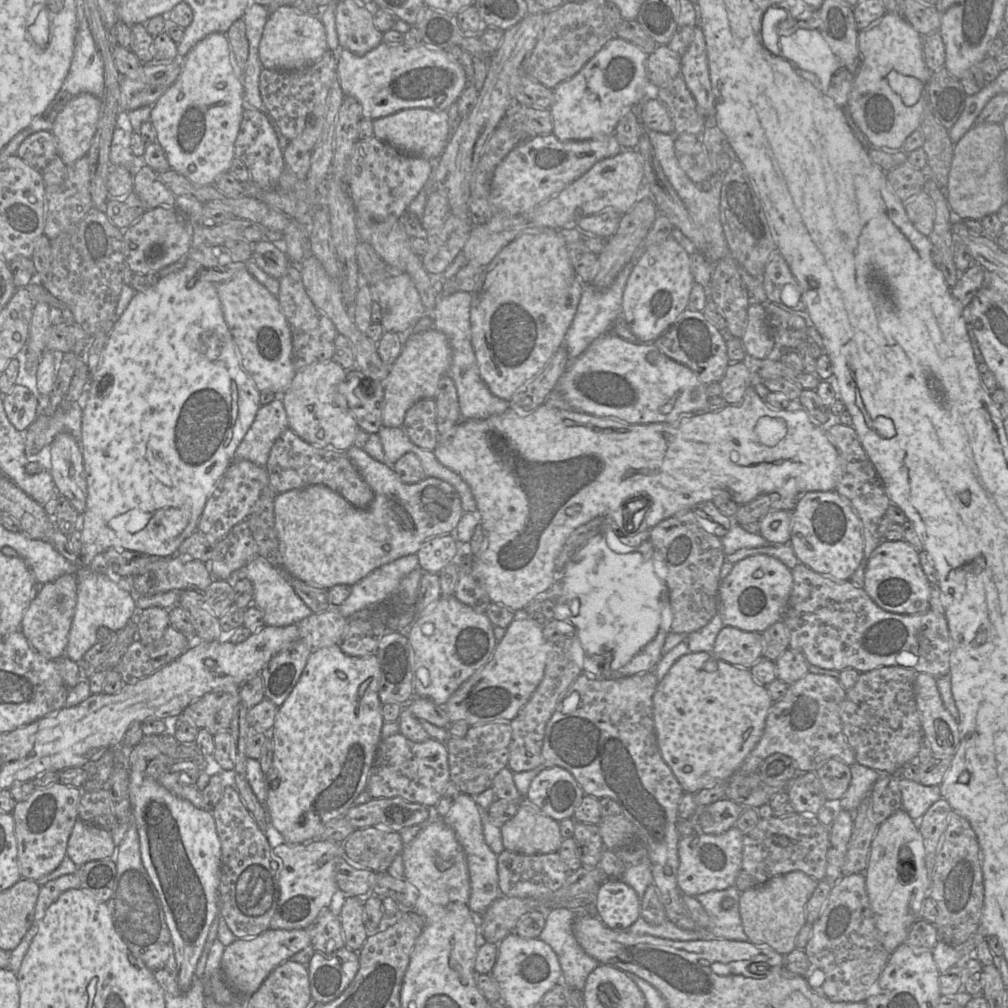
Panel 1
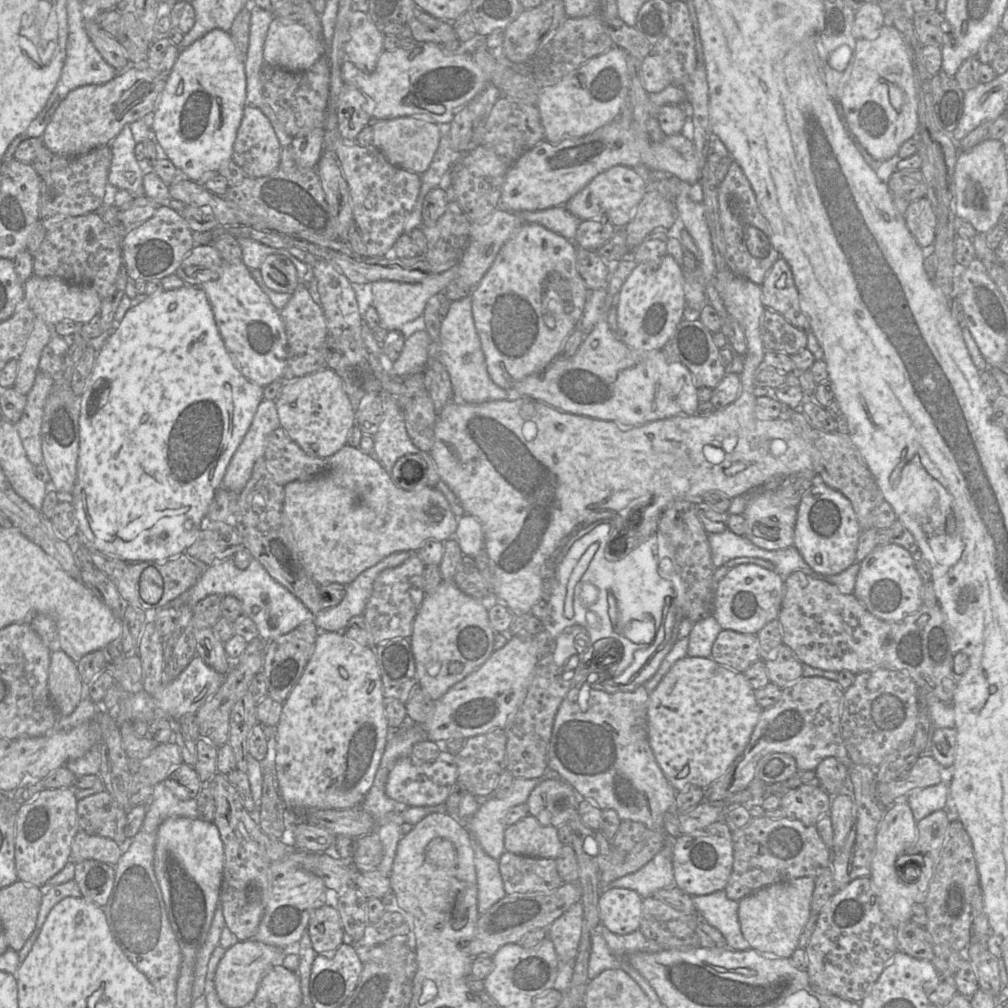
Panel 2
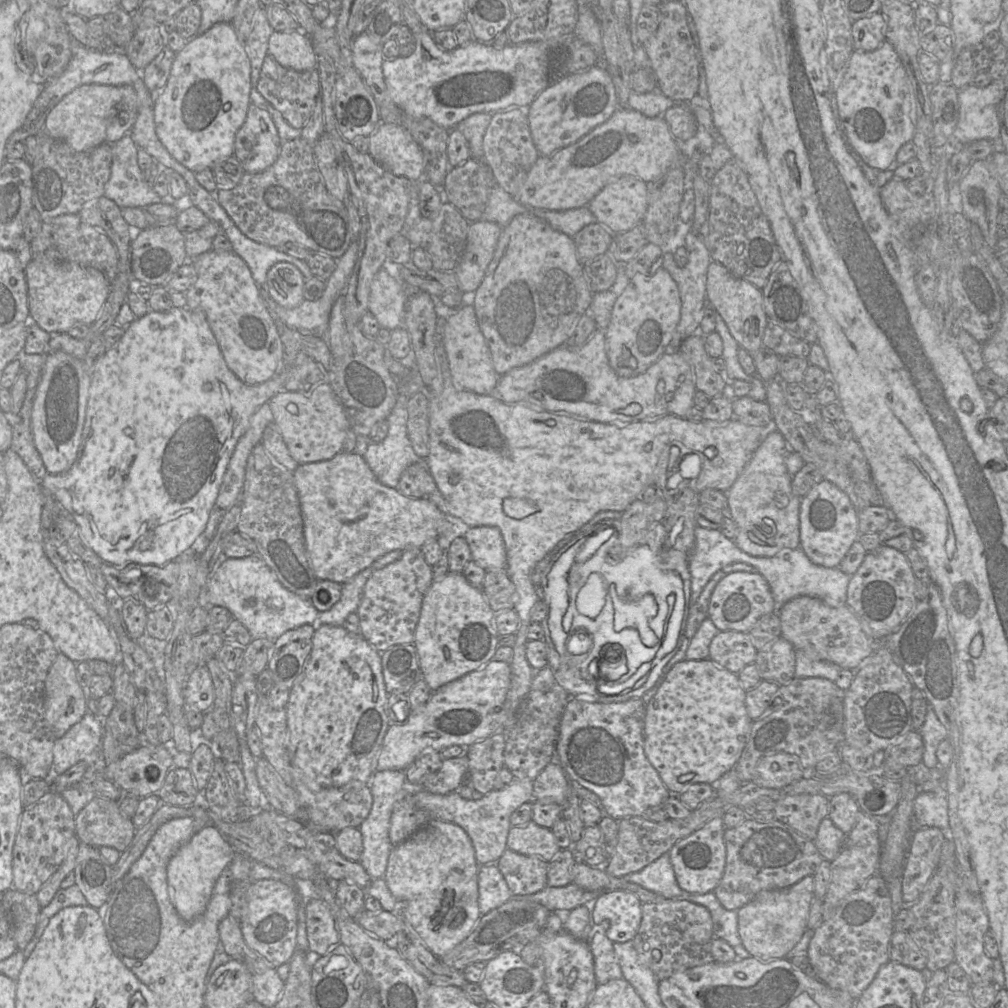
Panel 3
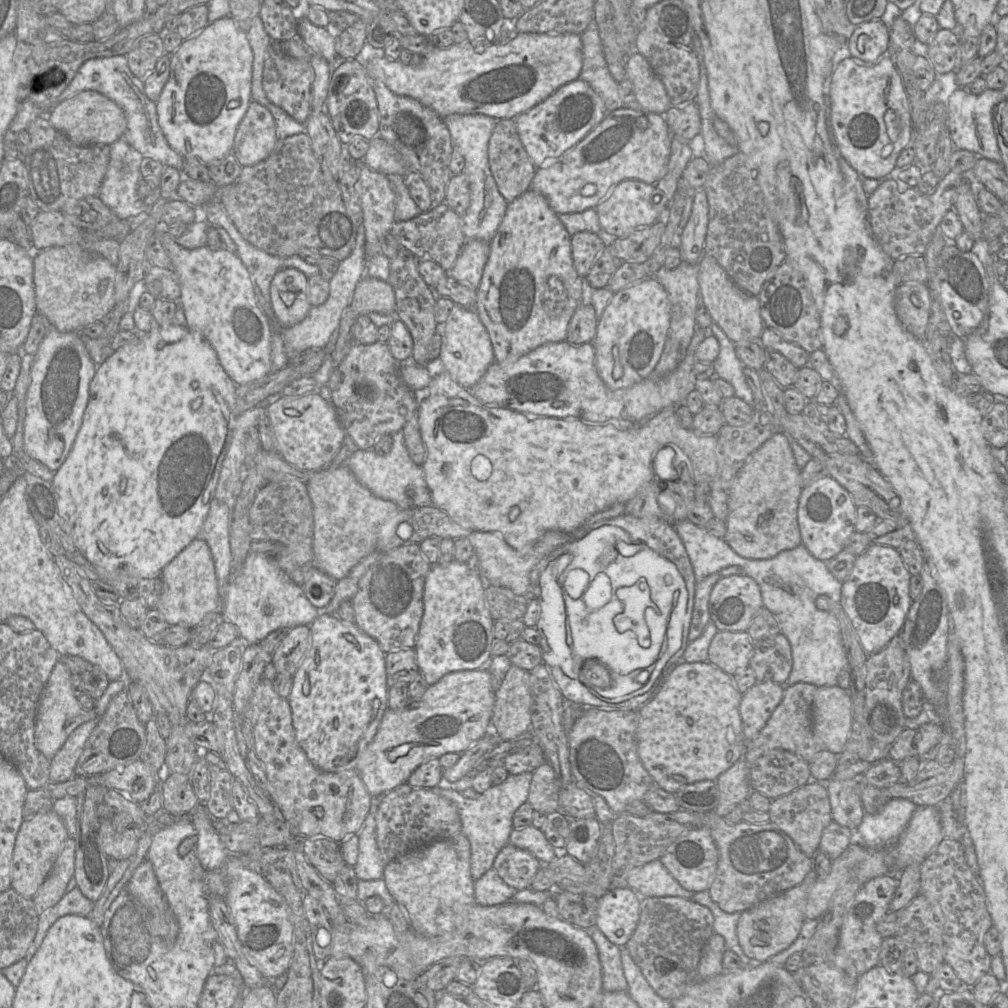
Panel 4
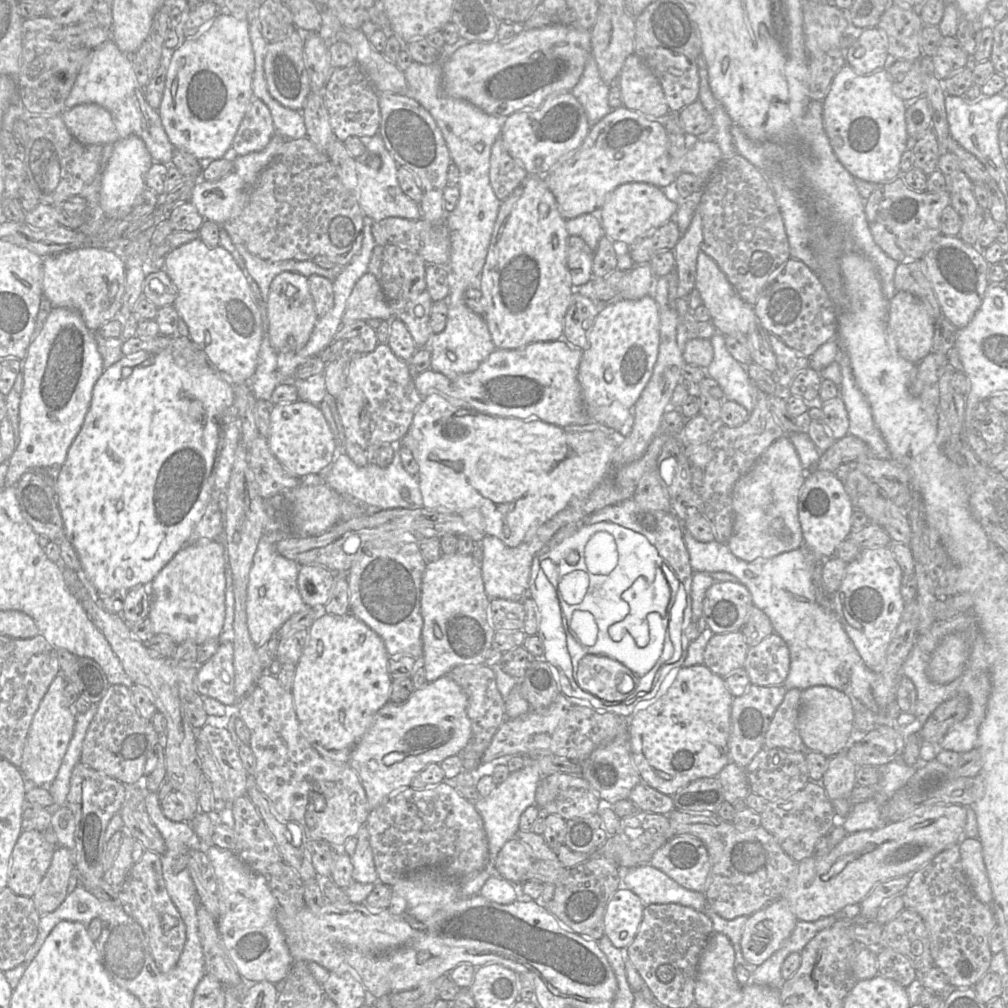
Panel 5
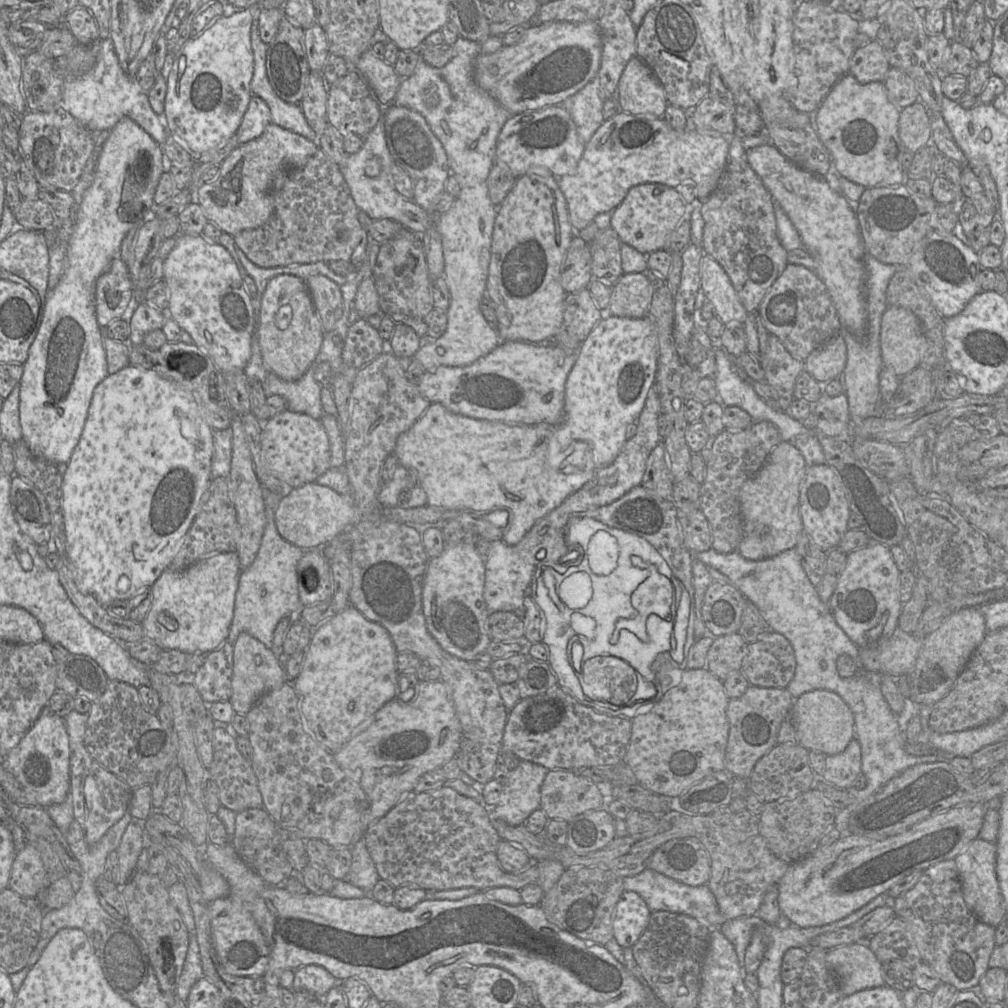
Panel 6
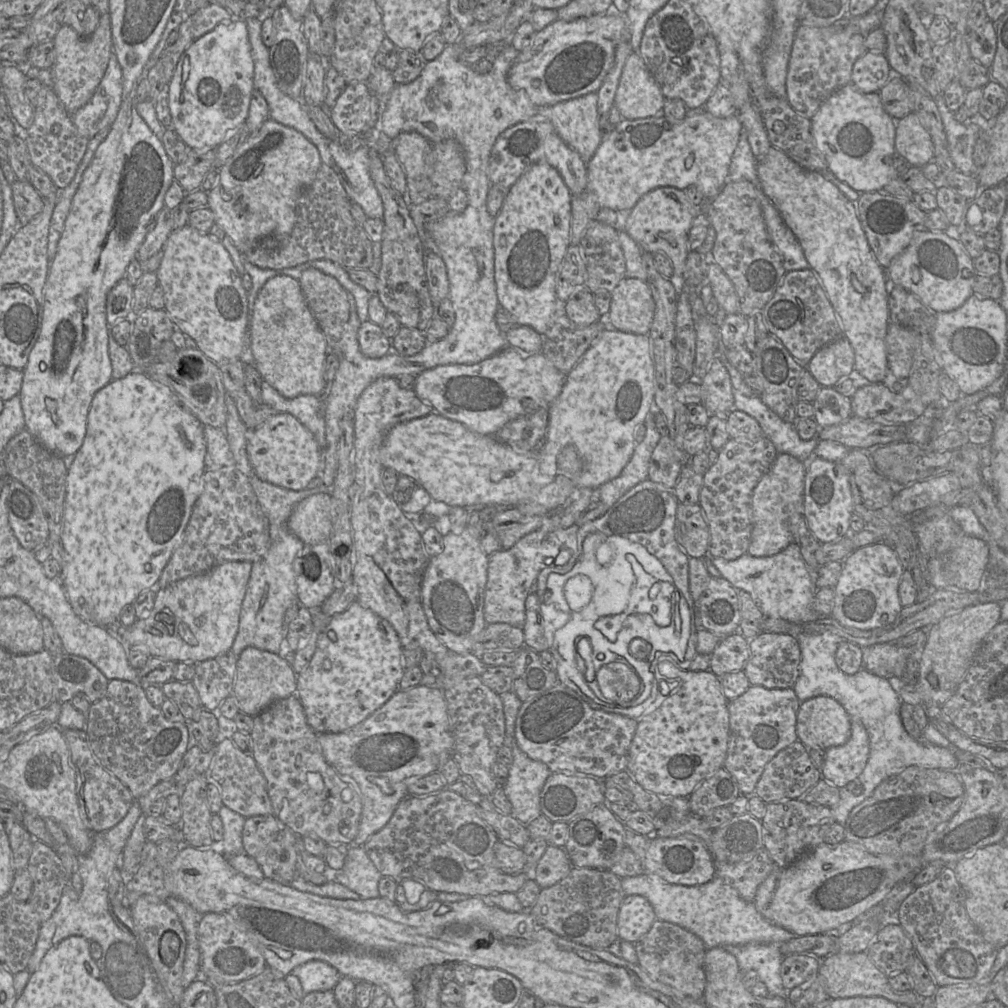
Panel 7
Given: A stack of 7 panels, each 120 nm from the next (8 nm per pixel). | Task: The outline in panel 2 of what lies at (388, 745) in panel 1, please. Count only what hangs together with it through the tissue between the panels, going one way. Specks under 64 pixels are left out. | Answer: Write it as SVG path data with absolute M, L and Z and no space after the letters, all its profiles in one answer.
M441 751L432 763L415 763L411 756L399 758L388 775L386 795L402 804L413 807L436 806L446 801L452 786L457 782L455 754Z

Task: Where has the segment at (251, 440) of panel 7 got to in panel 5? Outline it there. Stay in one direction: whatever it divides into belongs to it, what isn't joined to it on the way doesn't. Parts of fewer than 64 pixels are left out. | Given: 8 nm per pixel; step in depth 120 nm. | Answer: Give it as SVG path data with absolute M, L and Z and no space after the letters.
M307 401L272 406L267 441L272 454L285 471L297 478L307 475L325 477L337 456L337 442L324 414L318 405Z

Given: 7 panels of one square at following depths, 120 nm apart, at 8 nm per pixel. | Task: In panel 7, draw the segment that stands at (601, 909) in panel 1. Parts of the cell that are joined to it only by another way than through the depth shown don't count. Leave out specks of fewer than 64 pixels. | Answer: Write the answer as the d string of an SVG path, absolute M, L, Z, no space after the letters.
M641 895L624 897L617 918L618 939L632 944L645 935L656 920L649 901Z

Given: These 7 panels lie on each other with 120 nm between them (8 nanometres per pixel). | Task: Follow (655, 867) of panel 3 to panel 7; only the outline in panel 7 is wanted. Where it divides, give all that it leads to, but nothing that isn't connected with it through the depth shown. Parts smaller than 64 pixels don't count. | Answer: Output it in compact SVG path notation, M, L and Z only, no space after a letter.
M643 872L641 875L621 878L621 886L625 896L645 897L657 919L687 929L698 936L707 949L748 943L782 945L797 937L792 932L766 920L757 911L754 902L743 900L733 887L716 876L702 885L684 886L669 883L658 875Z

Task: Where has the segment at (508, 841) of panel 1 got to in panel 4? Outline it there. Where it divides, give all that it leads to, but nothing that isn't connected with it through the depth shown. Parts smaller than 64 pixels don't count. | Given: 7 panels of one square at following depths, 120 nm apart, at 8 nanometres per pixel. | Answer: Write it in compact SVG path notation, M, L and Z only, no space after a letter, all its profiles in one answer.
M530 825L513 829L509 843L532 853L543 865L551 862L559 853L546 839L542 830Z

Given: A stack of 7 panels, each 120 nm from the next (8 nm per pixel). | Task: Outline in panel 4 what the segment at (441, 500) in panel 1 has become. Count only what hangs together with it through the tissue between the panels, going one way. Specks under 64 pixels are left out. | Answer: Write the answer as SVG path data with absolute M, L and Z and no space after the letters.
M346 465L315 472L306 486L313 506L314 566L338 581L346 577L361 560L377 550L381 527L402 509L394 502L376 497L357 480Z

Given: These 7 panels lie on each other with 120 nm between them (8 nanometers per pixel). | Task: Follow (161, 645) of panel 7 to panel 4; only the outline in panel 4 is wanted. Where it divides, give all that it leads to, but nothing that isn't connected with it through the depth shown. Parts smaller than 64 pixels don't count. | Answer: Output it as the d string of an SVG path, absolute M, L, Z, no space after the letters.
M202 538L192 540L163 569L160 575L162 593L156 609L170 626L182 625L194 628L209 613L221 606L214 561L208 544Z

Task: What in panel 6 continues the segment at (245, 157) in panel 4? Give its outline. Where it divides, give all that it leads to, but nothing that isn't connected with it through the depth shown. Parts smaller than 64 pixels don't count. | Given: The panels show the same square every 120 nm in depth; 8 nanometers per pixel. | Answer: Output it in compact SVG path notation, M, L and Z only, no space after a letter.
M253 95L236 133L239 145L260 137L271 123L271 111L267 103Z

